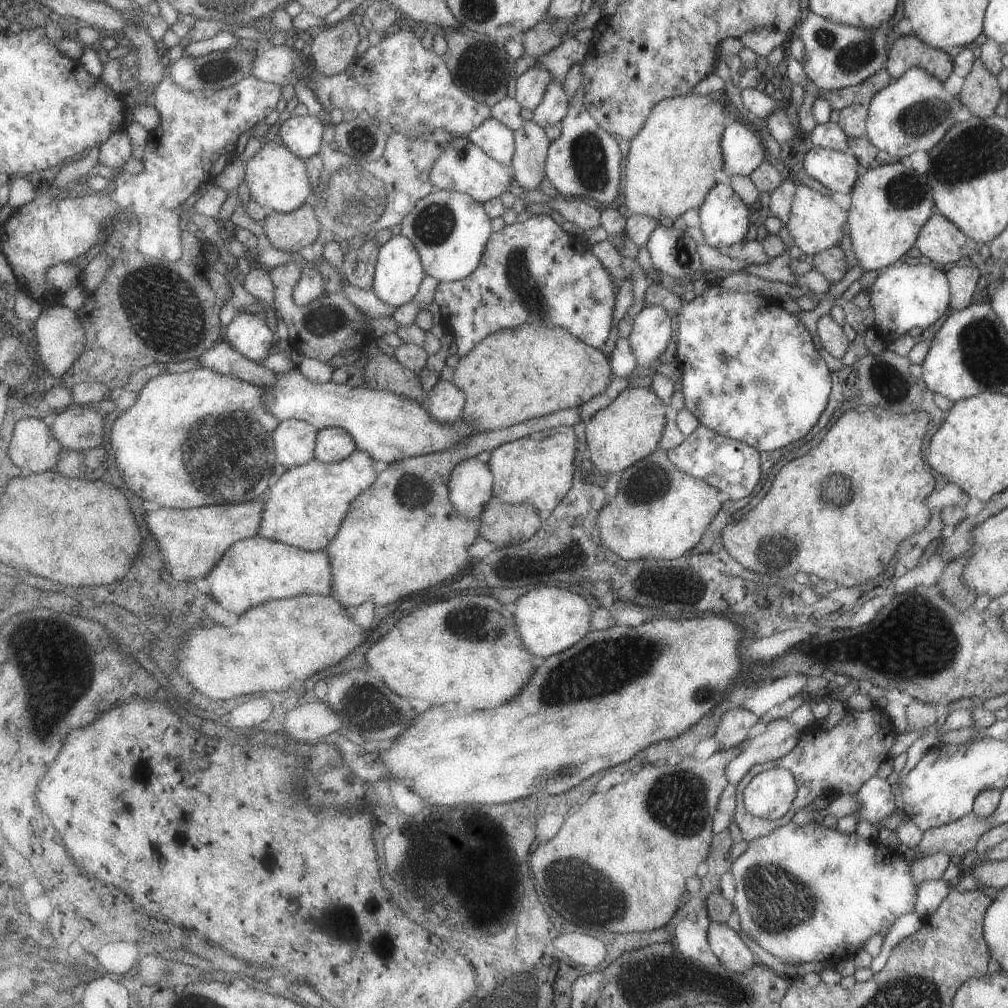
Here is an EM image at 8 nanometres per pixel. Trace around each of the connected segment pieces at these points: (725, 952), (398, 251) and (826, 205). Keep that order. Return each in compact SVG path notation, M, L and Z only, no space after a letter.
M709 922L706 938L715 958L730 972L745 972L753 966L755 958L751 950L728 925Z
M402 234L391 237L382 247L378 255L373 290L379 300L389 306L399 308L411 303L419 293L421 284L425 281L425 268L415 244Z
M797 183L789 210L789 220L784 225L789 231L789 236L791 236L795 247L805 255L814 256L831 246L838 246L839 240L843 238L845 222L847 222L847 211L843 210L837 202L833 202L825 194Z

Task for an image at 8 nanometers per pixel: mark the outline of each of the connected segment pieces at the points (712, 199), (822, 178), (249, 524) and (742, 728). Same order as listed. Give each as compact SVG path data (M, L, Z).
M725 184L711 186L698 210L702 242L718 251L743 242L753 219L751 208Z
M812 146L803 156L805 173L832 193L851 191L857 177L857 160L850 153Z
M265 500L194 509L163 507L155 512L151 511L145 520L147 528L159 544L168 569L180 581L190 581L207 578L236 542L259 535L265 509Z
M742 708L727 710L721 718L713 733L717 742L717 751L731 748L741 744L747 737L749 728L758 722L758 716Z

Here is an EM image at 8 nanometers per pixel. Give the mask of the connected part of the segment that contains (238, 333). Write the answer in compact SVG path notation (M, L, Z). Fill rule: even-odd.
M238 313L225 328L224 339L247 358L260 363L276 351L276 335L262 313Z

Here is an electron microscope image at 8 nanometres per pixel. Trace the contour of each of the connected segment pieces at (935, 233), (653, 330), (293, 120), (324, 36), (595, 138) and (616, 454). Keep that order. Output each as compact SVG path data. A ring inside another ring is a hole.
M934 210L927 222L921 226L913 244L913 251L939 265L956 263L960 258L969 258L981 275L991 274L993 266L979 258L980 247Z
M645 305L632 319L627 342L635 356L635 366L649 368L667 349L674 320L663 312L661 306L649 305Z
M292 116L280 125L279 133L285 146L307 160L320 155L324 146L326 122L315 116Z
M350 18L320 32L312 43L311 59L323 76L337 76L347 70L358 56L361 34Z
M570 99L569 113L560 123L562 133L551 142L546 163L547 179L565 197L574 196L585 200L609 204L619 194L619 168L621 154L617 142L608 131L601 130L595 119L589 115L582 101Z
M626 388L603 410L590 415L587 424L589 460L601 474L622 472L658 448L665 425L666 405L648 388Z

